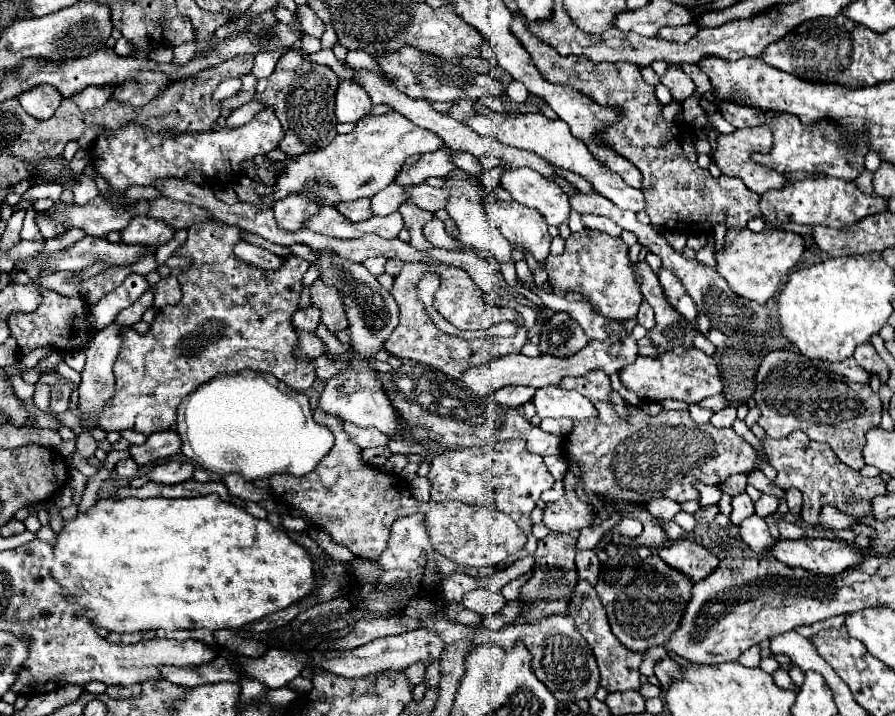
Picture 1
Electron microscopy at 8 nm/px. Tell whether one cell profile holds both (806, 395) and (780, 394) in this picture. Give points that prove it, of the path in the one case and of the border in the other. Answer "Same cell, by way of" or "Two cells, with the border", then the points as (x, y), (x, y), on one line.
Same cell, by way of (793, 394)

